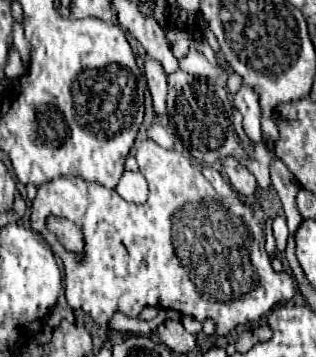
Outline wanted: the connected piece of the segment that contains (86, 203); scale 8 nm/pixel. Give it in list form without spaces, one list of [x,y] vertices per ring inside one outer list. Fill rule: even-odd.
[[[144,140],[136,146],[136,160],[150,190],[144,204],[126,202],[114,189],[109,190],[96,182],[88,184],[82,178],[62,176],[38,188],[38,196],[30,210],[30,224],[64,262],[64,290],[70,308],[90,314],[100,328],[106,328],[114,310],[124,312],[128,318],[136,318],[144,306],[158,306],[164,310],[178,310],[182,316],[192,316],[198,322],[212,318],[216,322],[216,336],[222,338],[236,326],[252,326],[266,316],[272,306],[296,296],[296,280],[288,272],[274,272],[272,268],[272,258],[264,246],[266,218],[260,206],[246,206],[220,172],[199,166],[197,161],[176,150],[164,150],[152,140]],[[204,200],[216,202],[218,206],[184,208],[186,204]],[[50,216],[66,218],[80,226],[84,236],[84,248],[80,254],[68,252],[48,230],[46,222]]]

